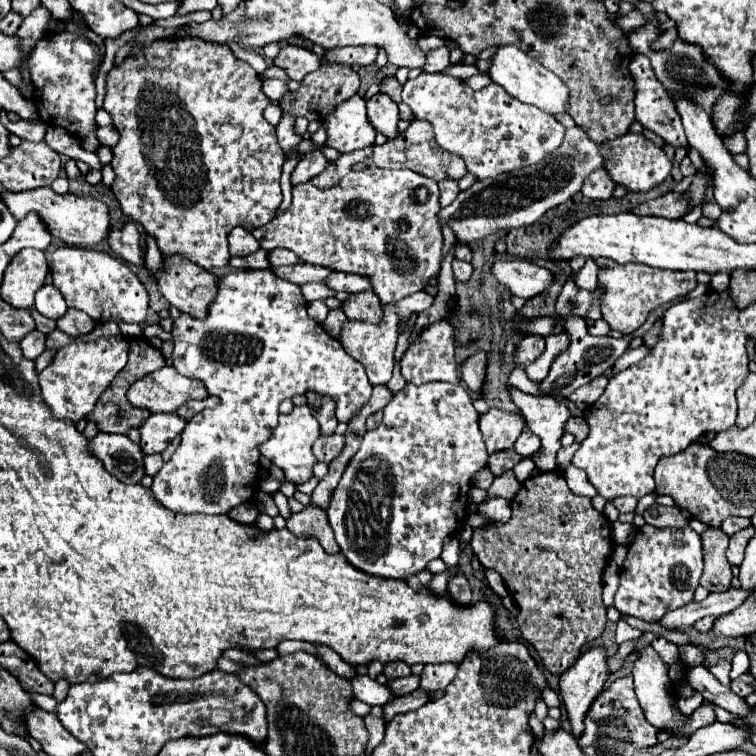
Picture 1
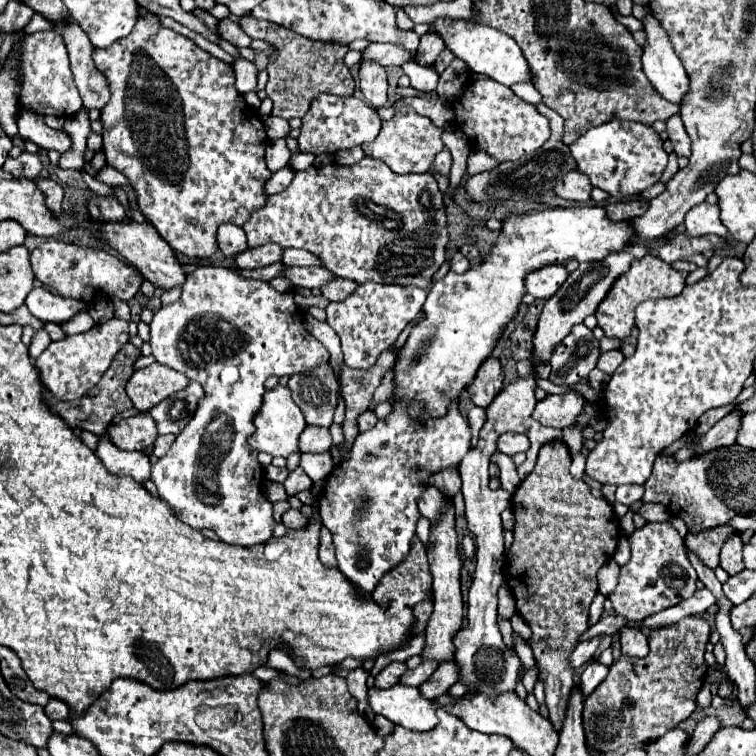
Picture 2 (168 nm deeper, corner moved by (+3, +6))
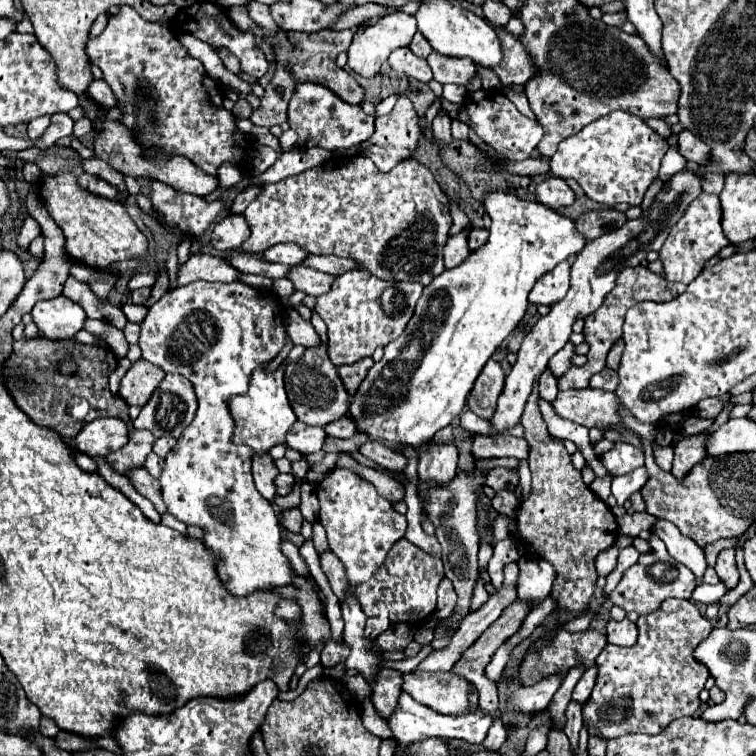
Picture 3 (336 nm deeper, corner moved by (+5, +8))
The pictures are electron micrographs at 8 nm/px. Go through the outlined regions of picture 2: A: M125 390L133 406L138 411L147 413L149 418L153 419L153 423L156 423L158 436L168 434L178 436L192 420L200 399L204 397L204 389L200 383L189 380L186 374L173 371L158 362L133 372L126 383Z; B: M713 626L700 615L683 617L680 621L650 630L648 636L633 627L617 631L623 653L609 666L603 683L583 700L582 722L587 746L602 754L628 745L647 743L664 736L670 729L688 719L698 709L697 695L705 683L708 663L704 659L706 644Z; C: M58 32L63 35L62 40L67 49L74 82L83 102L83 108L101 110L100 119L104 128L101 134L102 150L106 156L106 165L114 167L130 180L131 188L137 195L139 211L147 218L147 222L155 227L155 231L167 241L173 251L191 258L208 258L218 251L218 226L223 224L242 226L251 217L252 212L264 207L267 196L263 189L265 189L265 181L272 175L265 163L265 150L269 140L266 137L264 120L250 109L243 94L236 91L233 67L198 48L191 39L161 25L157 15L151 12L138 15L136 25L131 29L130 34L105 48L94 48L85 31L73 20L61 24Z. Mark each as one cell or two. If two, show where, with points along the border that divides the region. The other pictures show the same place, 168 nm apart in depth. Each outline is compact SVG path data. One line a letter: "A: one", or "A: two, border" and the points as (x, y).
A: two, border (189, 380), (182, 388), (172, 392), (146, 412)
B: two, border (647, 637), (648, 651), (645, 655), (631, 657), (623, 654)
C: two, border (95, 48), (91, 52), (91, 58), (107, 81), (110, 93), (109, 99), (102, 109)

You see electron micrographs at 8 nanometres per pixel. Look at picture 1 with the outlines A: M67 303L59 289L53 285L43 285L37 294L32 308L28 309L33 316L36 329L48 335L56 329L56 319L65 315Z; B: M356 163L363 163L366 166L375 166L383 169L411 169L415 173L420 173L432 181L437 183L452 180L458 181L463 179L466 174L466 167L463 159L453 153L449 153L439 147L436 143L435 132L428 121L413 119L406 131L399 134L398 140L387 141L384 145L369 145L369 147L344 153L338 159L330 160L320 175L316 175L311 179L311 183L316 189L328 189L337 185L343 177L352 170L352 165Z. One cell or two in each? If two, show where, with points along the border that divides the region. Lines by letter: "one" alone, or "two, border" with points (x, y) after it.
A: two, border (32, 308), (41, 315), (55, 320)
B: one

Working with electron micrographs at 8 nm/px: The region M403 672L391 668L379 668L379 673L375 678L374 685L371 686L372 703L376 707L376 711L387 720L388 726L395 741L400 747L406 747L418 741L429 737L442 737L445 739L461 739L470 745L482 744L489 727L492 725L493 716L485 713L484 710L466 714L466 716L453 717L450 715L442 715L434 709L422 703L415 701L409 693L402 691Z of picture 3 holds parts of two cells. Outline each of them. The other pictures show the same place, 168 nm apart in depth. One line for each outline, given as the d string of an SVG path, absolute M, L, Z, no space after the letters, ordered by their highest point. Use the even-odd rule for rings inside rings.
M379 668L374 685L371 686L372 703L376 711L388 719L394 712L398 697L402 692L403 672L391 668Z
M406 691L400 692L398 697L398 704L394 712L387 719L388 726L392 734L394 734L395 741L400 747L406 747L418 741L429 737L442 737L445 739L461 739L470 745L482 744L489 727L492 725L493 716L485 713L484 710L477 710L477 712L466 714L466 716L453 717L450 715L442 715L437 713L434 709L422 703L415 701Z

